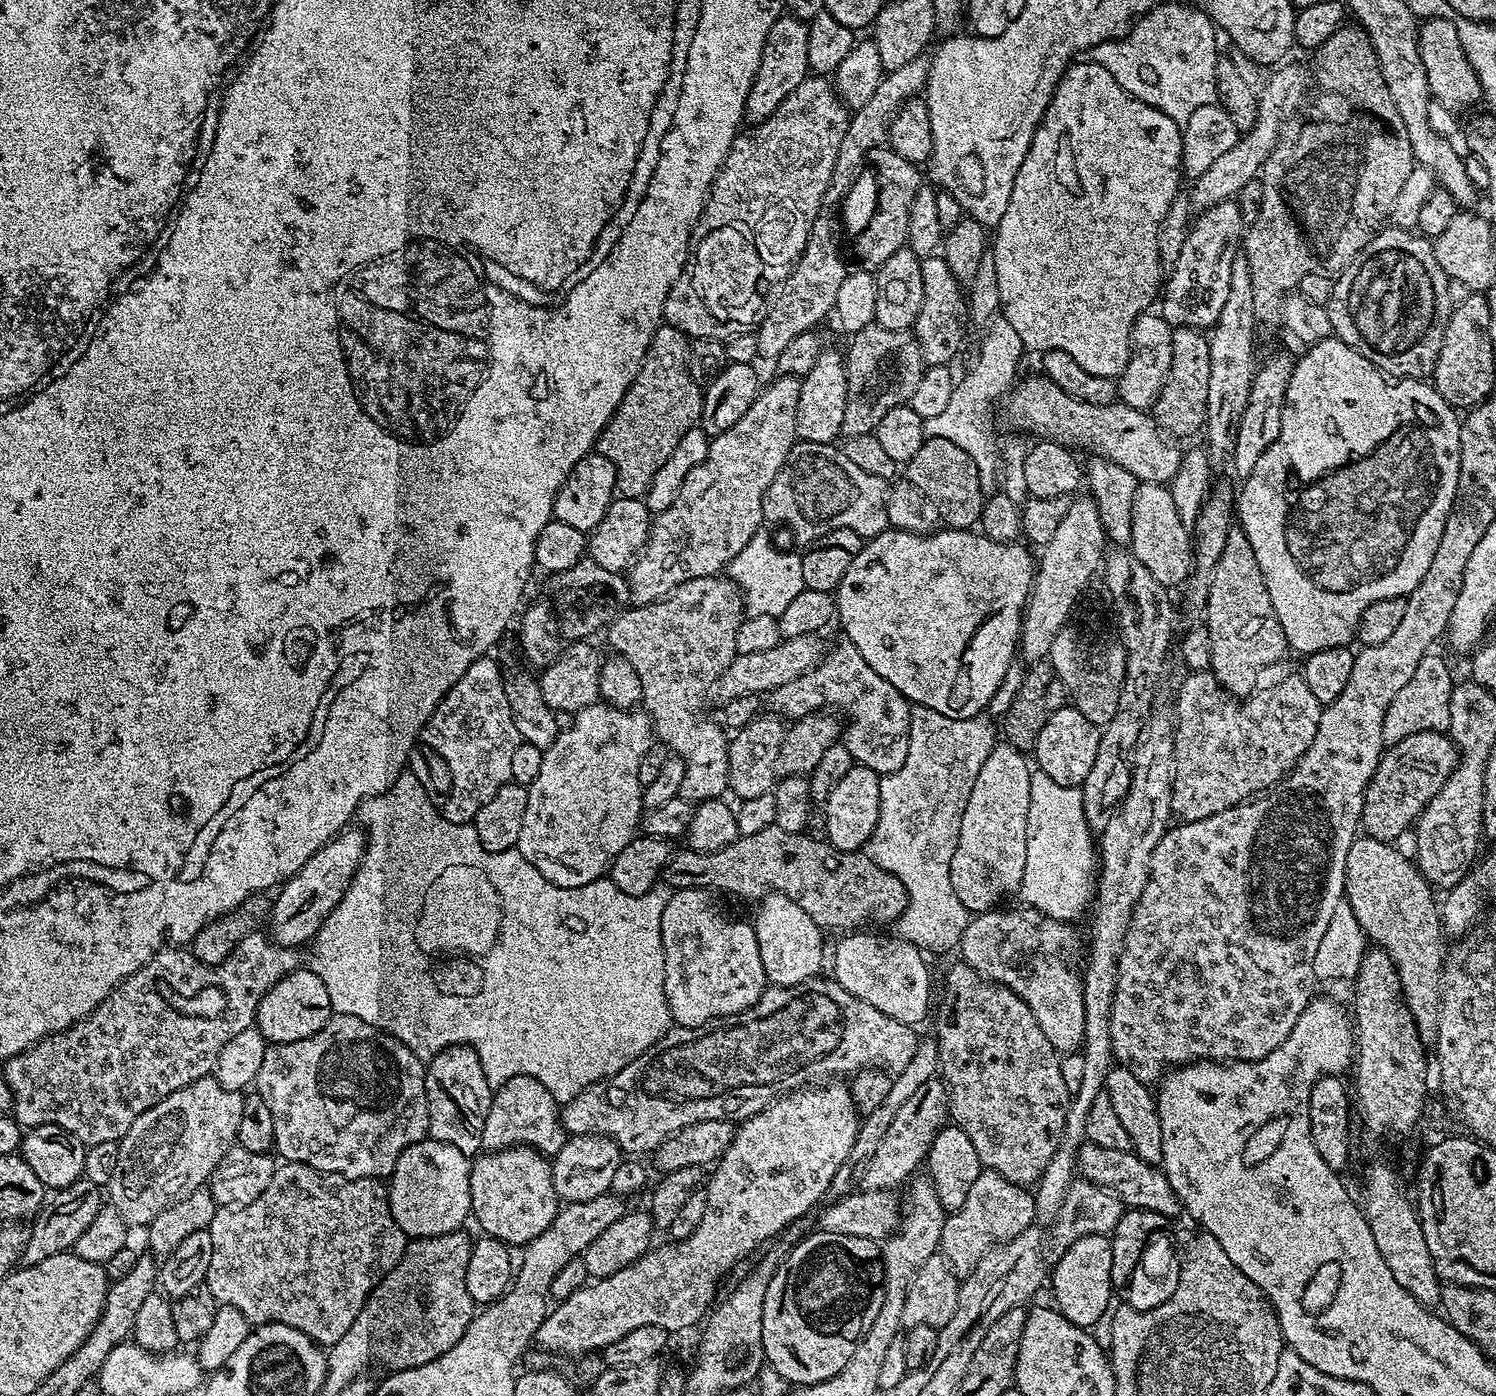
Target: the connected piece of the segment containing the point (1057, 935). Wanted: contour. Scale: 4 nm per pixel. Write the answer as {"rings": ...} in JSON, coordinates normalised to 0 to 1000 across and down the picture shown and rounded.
{"rings":[[[681,649],[674,650],[672,653],[662,652],[650,655],[648,658],[646,666],[640,677],[644,690],[648,691],[655,699],[670,705],[674,708],[691,726],[694,735],[697,735],[697,741],[702,744],[707,754],[717,755],[725,747],[725,736],[726,735],[726,723],[723,721],[723,692],[721,691],[721,679],[716,661],[705,659],[697,655],[693,650]]]}

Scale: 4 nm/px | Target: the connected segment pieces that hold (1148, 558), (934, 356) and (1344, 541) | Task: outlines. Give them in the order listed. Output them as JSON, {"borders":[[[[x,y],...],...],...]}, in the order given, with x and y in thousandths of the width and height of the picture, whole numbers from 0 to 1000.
{"borders":[[[[763,346],[762,350],[758,357],[758,371],[757,372],[757,388],[755,395],[759,398],[761,403],[774,414],[779,420],[783,418],[791,419],[796,410],[798,405],[798,396],[797,394],[797,385],[793,377],[790,377],[790,371],[787,371],[787,365],[785,365],[785,357],[783,352],[777,347]]],[[[624,182],[616,186],[616,191],[616,222],[614,222],[614,228],[611,233],[611,240],[612,244],[615,246],[615,251],[618,261],[637,260],[636,257],[642,252],[642,249],[644,246],[644,231],[648,229],[647,216],[645,207],[635,196],[635,191],[631,187],[630,183]]],[[[888,242],[876,247],[872,252],[874,253],[870,258],[867,257],[864,260],[864,267],[862,268],[862,277],[860,277],[860,288],[857,294],[857,308],[854,308],[854,314],[848,320],[846,325],[844,325],[844,328],[841,328],[841,334],[838,334],[838,337],[836,340],[831,342],[830,347],[832,347],[832,350],[830,352],[828,350],[828,352],[828,375],[828,378],[832,379],[833,385],[836,385],[836,391],[838,394],[838,400],[841,400],[841,405],[844,408],[844,414],[846,414],[846,423],[849,423],[849,431],[852,434],[852,440],[860,454],[860,460],[862,465],[864,468],[872,467],[871,468],[876,468],[880,466],[886,466],[887,464],[903,462],[906,455],[908,446],[910,443],[910,437],[913,437],[913,434],[916,434],[916,431],[924,431],[924,428],[941,427],[941,425],[947,422],[948,417],[953,411],[953,408],[956,408],[956,403],[959,400],[959,396],[961,395],[961,388],[964,388],[964,380],[967,380],[967,371],[969,368],[971,360],[975,351],[977,302],[975,300],[974,293],[971,292],[970,289],[967,289],[965,285],[962,284],[957,274],[952,272],[943,272],[941,271],[936,271],[931,274],[913,256],[910,256],[910,254],[908,254],[908,251],[900,248],[900,245]]]]}

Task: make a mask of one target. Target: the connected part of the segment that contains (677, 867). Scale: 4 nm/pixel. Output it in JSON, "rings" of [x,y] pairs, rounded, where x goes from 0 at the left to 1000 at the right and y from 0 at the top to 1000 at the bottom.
{"rings":[[[517,592],[475,612],[452,609],[443,630],[450,638],[472,636],[479,640],[487,639],[489,642],[498,642],[503,645],[514,639],[522,639],[533,646],[549,666],[575,666],[580,663],[578,662],[580,659],[601,660],[607,648],[607,641],[598,626],[590,623],[577,610],[564,610],[553,601],[545,602],[540,598]]]}

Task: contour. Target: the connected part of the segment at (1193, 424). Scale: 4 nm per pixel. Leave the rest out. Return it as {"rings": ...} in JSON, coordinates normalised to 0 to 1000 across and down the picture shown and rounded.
{"rings":[[[784,235],[782,262],[783,264],[778,272],[775,284],[769,295],[779,310],[786,314],[797,312],[805,306],[807,299],[806,282],[809,277],[809,248],[807,240],[801,235]]]}

